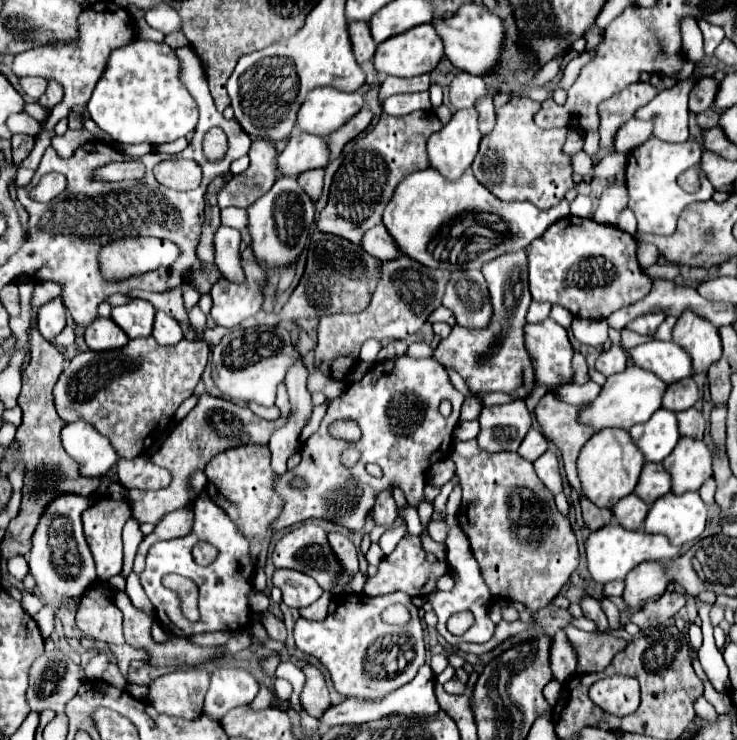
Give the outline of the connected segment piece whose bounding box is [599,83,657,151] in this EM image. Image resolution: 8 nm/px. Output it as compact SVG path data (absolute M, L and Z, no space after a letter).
M635 83L627 89L623 89L615 99L609 99L609 103L599 105L599 115L601 115L601 149L603 151L613 151L613 141L617 135L617 129L627 123L629 119L635 117L635 111L643 107L649 99L657 95L657 89L653 89L651 83Z

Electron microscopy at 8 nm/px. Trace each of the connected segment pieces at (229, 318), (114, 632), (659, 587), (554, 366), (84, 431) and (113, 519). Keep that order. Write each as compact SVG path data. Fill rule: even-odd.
M255 259L241 261L247 271L247 283L235 285L233 282L222 280L215 283L210 295L213 295L211 319L223 327L237 327L247 317L253 317L263 303L261 285L265 281L265 269Z
M105 583L97 585L81 599L81 607L77 611L77 627L85 637L107 645L123 645L121 633L121 611L109 601L105 595Z
M641 563L625 577L625 591L621 595L623 603L639 611L643 605L657 601L667 589L667 577L663 575L661 563Z
M543 319L535 325L525 325L525 343L535 367L535 379L547 383L553 391L559 385L571 383L573 347L567 331L553 319Z
M83 421L65 425L61 431L61 441L65 451L79 465L79 473L89 479L105 475L119 459L111 443L107 443L103 435L99 435L89 423Z
M105 497L97 503L93 503L89 509L83 511L81 519L83 519L83 533L85 533L85 541L93 553L95 559L95 569L97 569L97 577L101 581L109 581L113 575L121 573L121 563L123 563L123 543L121 543L121 529L125 525L125 521L131 517L131 505L127 499L111 499Z

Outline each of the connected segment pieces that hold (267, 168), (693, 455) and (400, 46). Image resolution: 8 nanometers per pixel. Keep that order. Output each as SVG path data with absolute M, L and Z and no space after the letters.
M257 139L251 145L249 151L249 167L241 175L235 175L231 183L219 193L219 207L241 207L247 209L253 201L257 201L261 195L265 195L271 185L277 181L277 167L275 167L277 151L273 143L267 143L265 139Z
M681 437L675 451L663 461L663 467L671 475L671 493L697 491L713 475L711 463L711 449L703 441Z
M427 23L427 25L413 27L411 31L405 31L403 35L395 35L393 39L387 39L381 45L377 45L373 63L381 75L415 77L415 75L431 73L437 67L437 63L441 61L441 57L443 57L443 43L439 35L435 33L435 29L431 29Z

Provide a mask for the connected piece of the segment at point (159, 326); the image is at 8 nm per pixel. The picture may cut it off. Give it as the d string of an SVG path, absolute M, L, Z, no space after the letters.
M157 311L155 325L153 325L153 337L157 339L159 345L175 345L183 339L183 329L173 317L169 317L163 311Z

